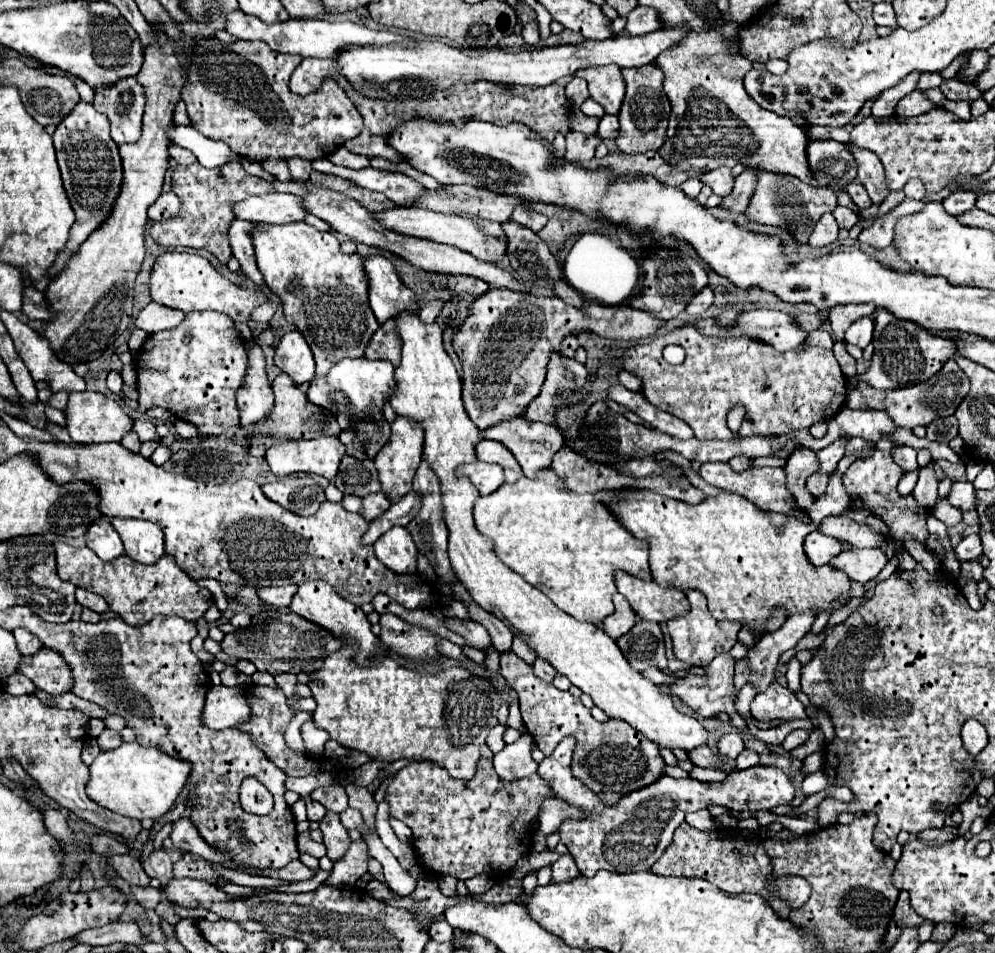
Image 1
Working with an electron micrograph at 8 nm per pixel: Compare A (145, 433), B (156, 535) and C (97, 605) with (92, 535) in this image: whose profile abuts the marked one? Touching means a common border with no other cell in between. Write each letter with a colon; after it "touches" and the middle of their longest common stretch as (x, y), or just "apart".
A: apart
B: touches (118, 535)
C: apart

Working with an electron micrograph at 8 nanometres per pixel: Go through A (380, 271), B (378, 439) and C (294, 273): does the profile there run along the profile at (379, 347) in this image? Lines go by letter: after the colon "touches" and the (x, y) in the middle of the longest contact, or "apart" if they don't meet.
A: touches (386, 320)
B: apart
C: touches (370, 340)

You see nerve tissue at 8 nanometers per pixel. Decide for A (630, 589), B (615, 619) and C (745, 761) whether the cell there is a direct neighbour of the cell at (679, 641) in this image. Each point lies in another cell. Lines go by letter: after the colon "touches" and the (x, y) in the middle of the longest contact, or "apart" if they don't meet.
A: touches (683, 615)
B: apart
C: apart

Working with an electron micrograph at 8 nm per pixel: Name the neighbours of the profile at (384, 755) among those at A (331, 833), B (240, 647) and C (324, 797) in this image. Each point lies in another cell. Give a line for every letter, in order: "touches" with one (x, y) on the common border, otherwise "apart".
A: apart
B: touches (325, 659)
C: apart

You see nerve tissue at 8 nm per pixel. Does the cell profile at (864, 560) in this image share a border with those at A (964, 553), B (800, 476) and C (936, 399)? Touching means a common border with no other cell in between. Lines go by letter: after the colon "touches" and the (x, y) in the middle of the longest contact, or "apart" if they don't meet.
A: apart
B: apart
C: apart

